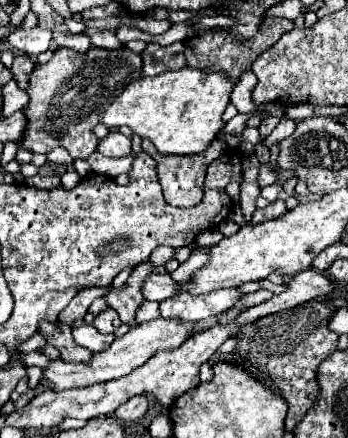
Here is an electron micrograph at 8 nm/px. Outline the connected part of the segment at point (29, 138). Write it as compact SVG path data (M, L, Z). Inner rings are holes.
M92 47L88 53L76 53L72 49L58 49L54 57L46 65L36 65L30 73L30 85L26 89L30 101L24 107L24 115L28 125L24 129L18 147L28 149L32 153L50 153L54 147L64 147L72 159L88 159L92 151L96 151L98 137L92 133L92 127L100 121L100 113L120 95L132 81L140 79L142 75L142 57L130 49L106 51Z

